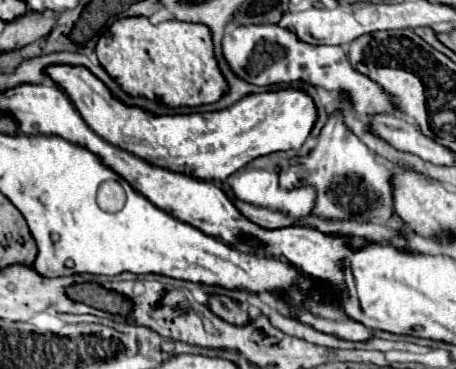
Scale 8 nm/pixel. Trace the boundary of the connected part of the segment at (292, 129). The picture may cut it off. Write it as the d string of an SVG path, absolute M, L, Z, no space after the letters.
M56 65L48 67L46 73L62 85L82 119L100 137L112 141L112 145L128 149L128 153L152 165L214 183L224 183L232 173L258 157L302 149L318 119L314 99L306 91L292 87L246 95L242 101L216 113L154 117L138 107L126 107L116 101L108 87L84 67Z

